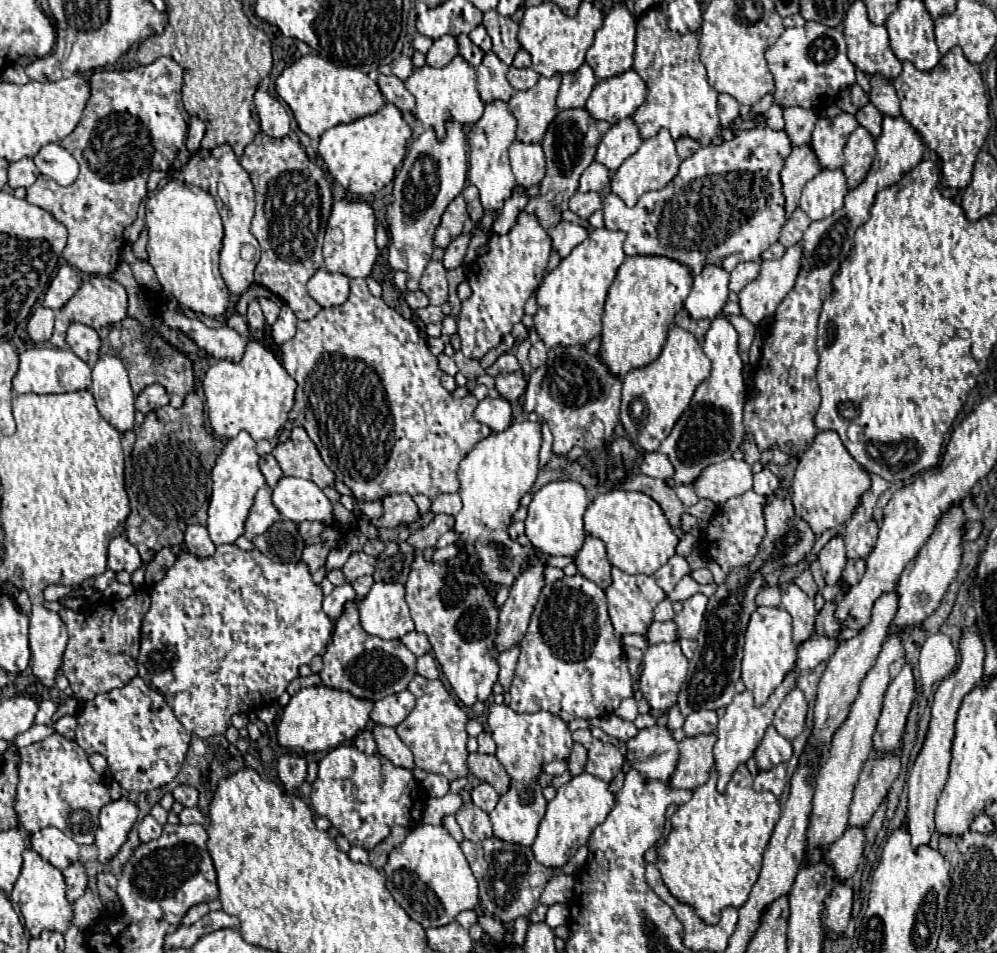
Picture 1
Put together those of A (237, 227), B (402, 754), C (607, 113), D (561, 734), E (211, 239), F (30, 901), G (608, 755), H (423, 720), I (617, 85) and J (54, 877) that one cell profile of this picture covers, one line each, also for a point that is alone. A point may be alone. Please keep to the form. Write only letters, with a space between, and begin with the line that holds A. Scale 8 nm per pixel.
A
B
C I
D
E
F J
G
H

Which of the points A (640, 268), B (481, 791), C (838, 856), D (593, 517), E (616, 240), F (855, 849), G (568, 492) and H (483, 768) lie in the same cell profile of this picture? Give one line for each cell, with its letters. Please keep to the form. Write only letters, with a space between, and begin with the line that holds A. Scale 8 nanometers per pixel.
A
B
C F
D
E
G
H

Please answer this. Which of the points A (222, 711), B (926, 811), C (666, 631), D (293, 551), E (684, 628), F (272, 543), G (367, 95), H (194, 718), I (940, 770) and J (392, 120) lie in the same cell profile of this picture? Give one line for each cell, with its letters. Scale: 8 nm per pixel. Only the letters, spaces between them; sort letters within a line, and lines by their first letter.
A H
B I
C
D F
E
G
J

